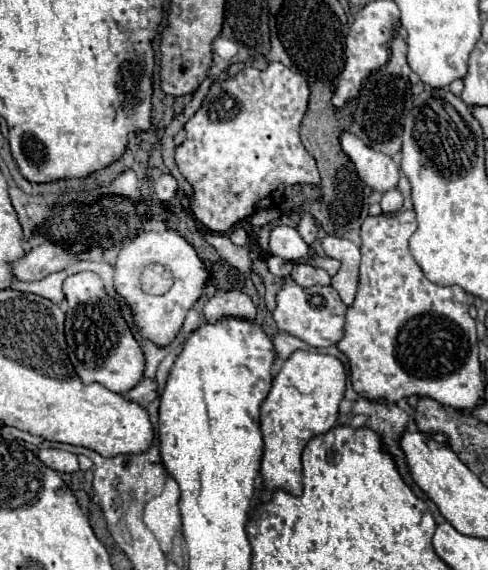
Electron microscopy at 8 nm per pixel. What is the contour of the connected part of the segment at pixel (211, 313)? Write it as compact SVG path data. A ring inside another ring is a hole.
M227 290L227 292L219 292L215 296L211 296L203 308L203 314L207 318L207 322L215 322L219 318L227 318L227 316L235 316L235 318L247 318L247 320L255 320L255 304L253 300L241 292L241 290Z

